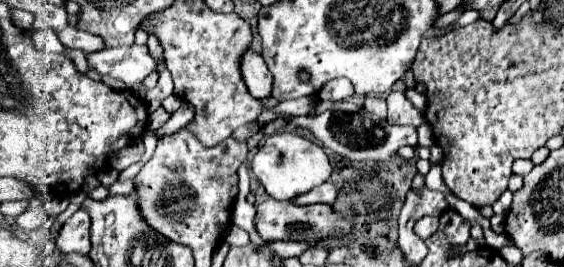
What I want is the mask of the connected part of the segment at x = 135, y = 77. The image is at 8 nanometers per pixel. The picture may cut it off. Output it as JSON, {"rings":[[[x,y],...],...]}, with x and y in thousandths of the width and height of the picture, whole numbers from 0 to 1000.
{"rings":[[[246,169],[158,199],[154,236],[158,258],[168,258],[176,281],[197,281],[215,296],[229,333],[275,266],[275,221],[264,206],[264,184]]]}

